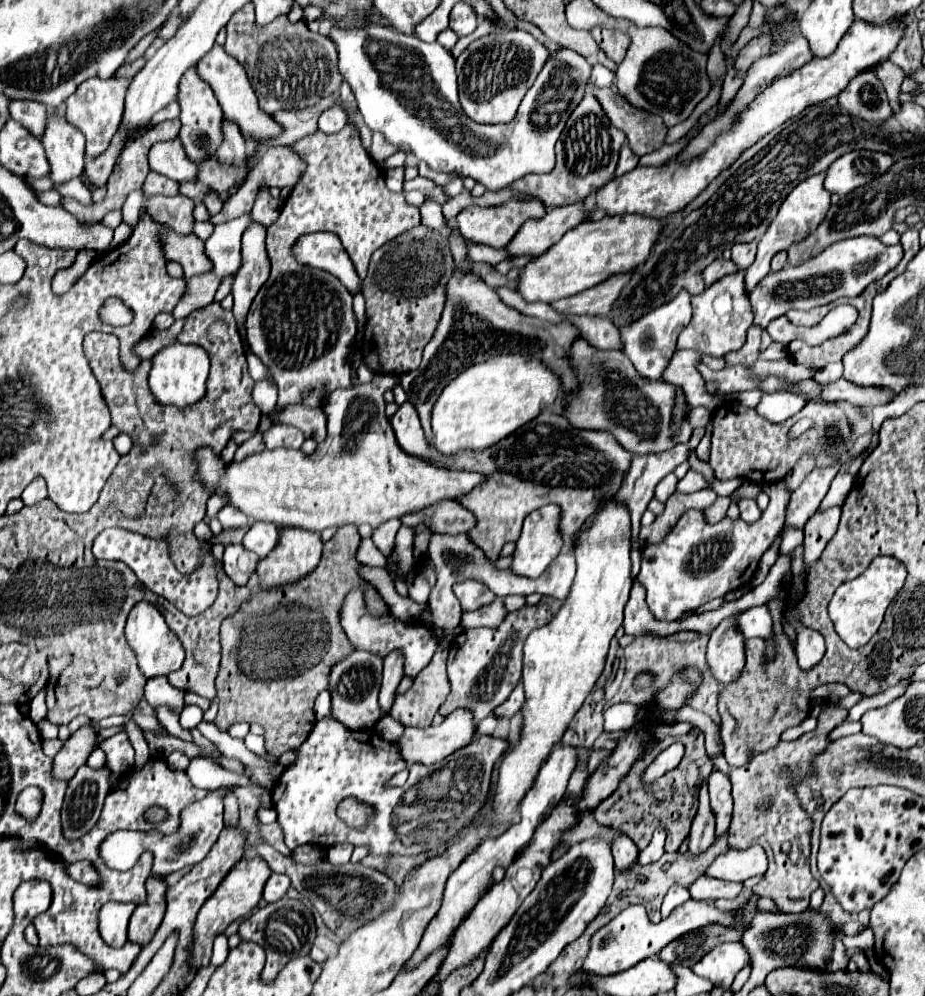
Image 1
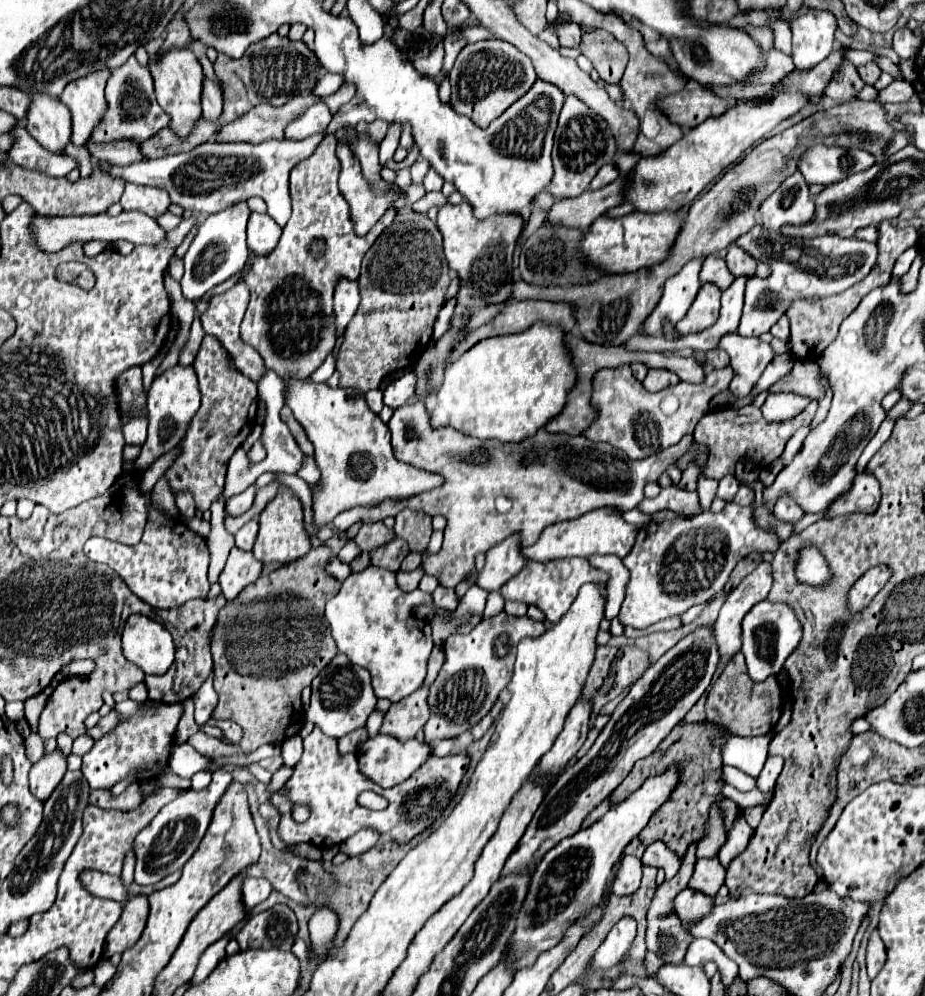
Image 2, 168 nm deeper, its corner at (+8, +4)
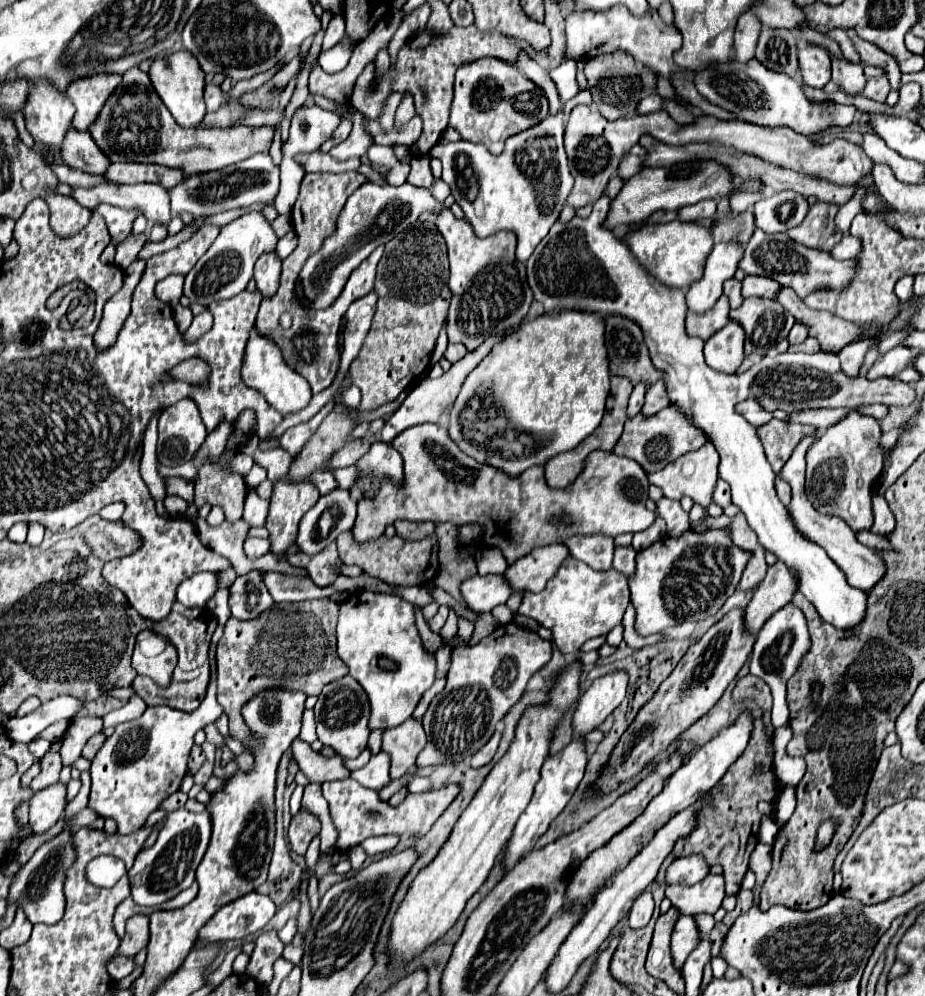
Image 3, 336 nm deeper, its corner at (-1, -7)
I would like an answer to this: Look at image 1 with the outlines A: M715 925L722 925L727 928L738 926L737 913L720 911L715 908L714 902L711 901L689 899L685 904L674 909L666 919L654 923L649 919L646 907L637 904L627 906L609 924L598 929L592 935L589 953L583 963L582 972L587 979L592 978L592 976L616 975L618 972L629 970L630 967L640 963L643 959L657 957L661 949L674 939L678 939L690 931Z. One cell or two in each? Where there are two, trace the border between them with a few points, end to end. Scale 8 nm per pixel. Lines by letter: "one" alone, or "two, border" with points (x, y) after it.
A: one

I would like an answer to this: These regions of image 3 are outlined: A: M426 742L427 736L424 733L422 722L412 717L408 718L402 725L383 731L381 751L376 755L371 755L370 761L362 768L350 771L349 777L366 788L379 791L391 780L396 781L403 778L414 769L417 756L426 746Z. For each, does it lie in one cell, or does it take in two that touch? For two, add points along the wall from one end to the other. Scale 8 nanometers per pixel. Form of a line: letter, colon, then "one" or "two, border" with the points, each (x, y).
A: two, border (381, 751), (389, 758), (388, 773), (391, 779)

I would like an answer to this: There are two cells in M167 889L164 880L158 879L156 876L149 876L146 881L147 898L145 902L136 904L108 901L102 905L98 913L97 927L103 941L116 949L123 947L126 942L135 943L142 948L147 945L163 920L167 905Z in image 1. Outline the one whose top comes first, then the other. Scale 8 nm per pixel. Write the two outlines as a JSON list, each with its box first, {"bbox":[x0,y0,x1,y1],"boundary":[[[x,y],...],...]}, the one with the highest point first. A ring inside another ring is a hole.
[{"bbox":[127,876,168,948],"boundary":[[[149,876],[146,881],[147,898],[145,902],[137,904],[131,919],[127,940],[143,948],[155,935],[166,911],[166,892],[168,887],[164,880],[156,876]]]},{"bbox":[97,901,136,948],"boundary":[[[108,901],[101,906],[98,913],[97,923],[103,941],[113,948],[121,948],[127,940],[129,919],[133,915],[136,903],[121,903]]]}]

